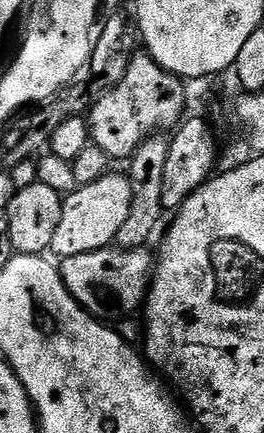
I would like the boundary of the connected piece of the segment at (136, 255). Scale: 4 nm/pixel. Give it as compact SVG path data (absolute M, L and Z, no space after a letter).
M112 245L89 253L74 254L60 262L62 280L80 304L94 315L109 311L129 315L144 304L150 277L153 273L153 255L148 248L120 248Z

